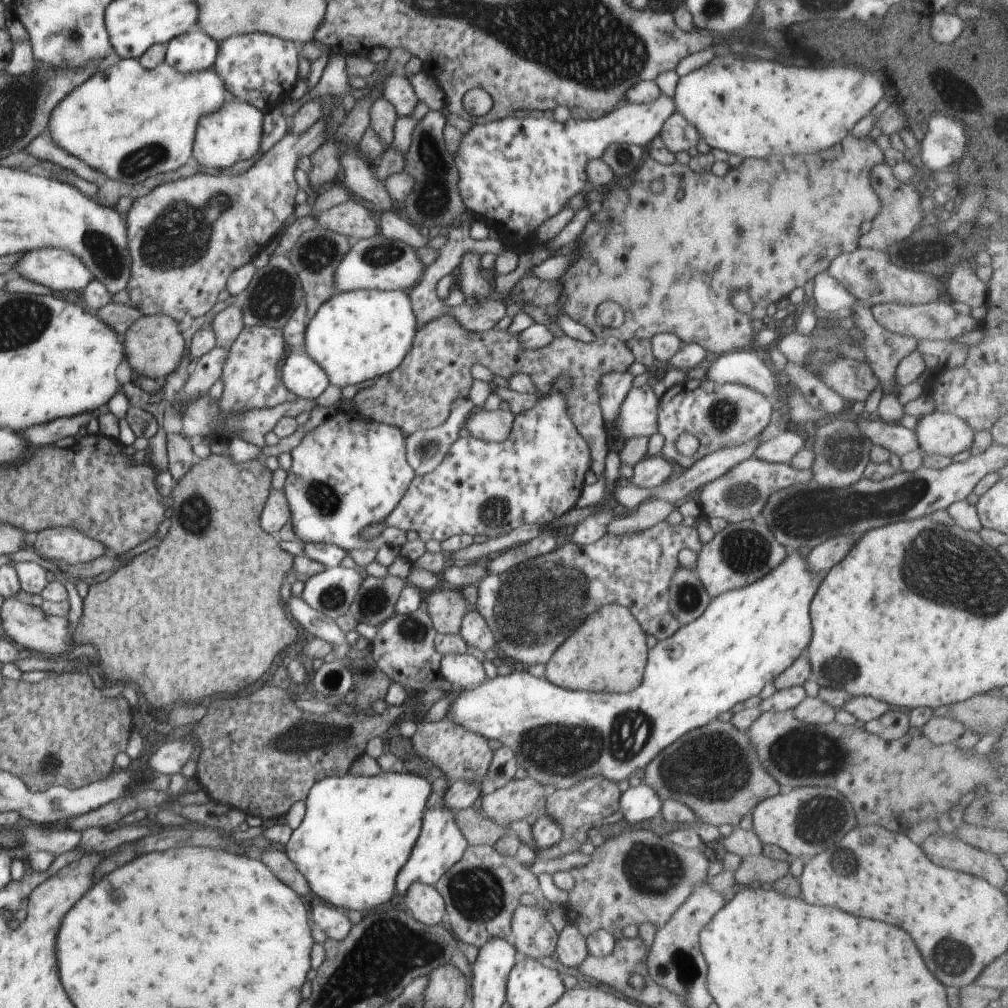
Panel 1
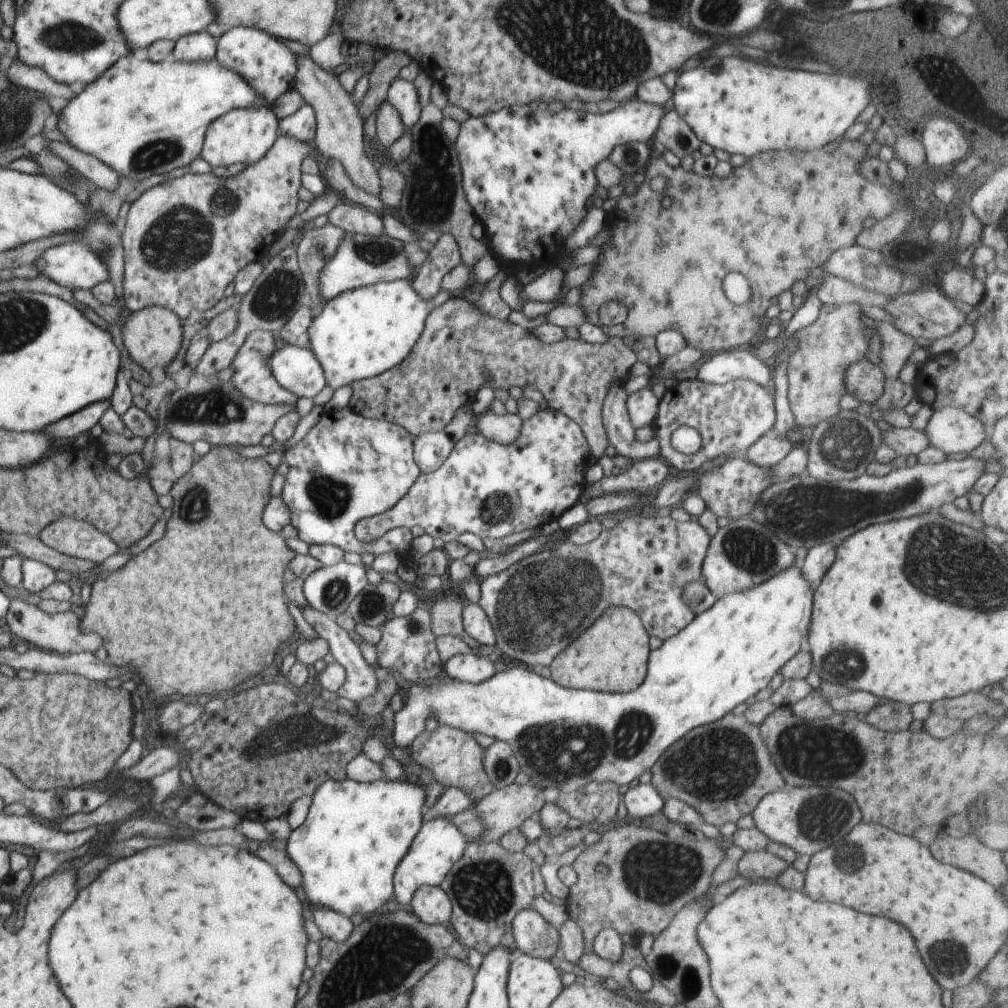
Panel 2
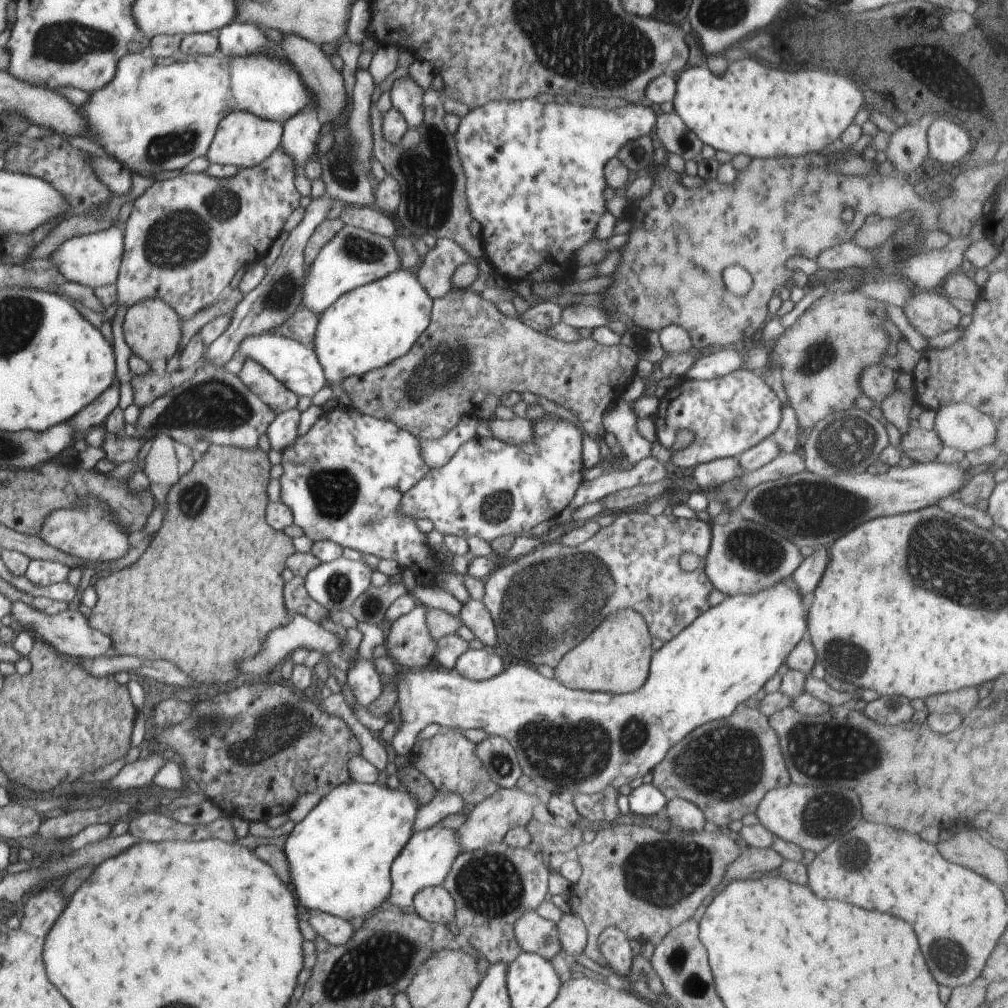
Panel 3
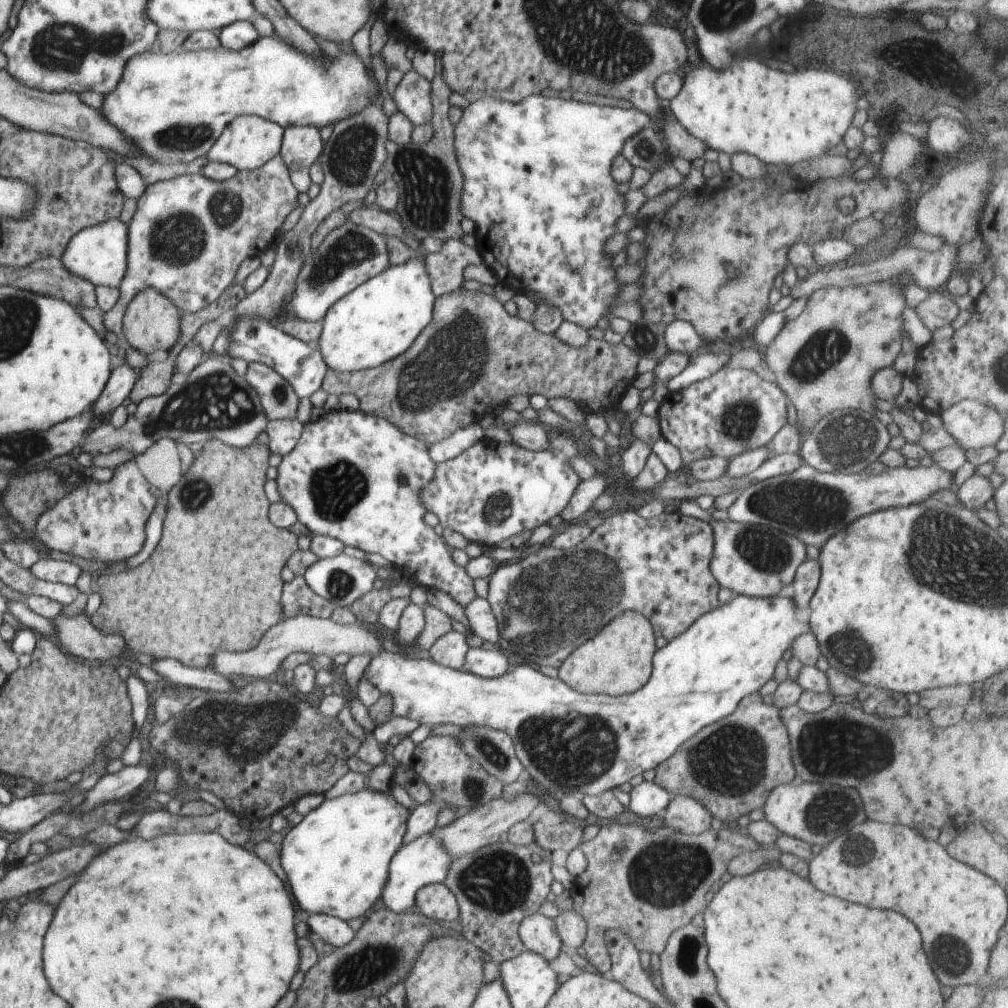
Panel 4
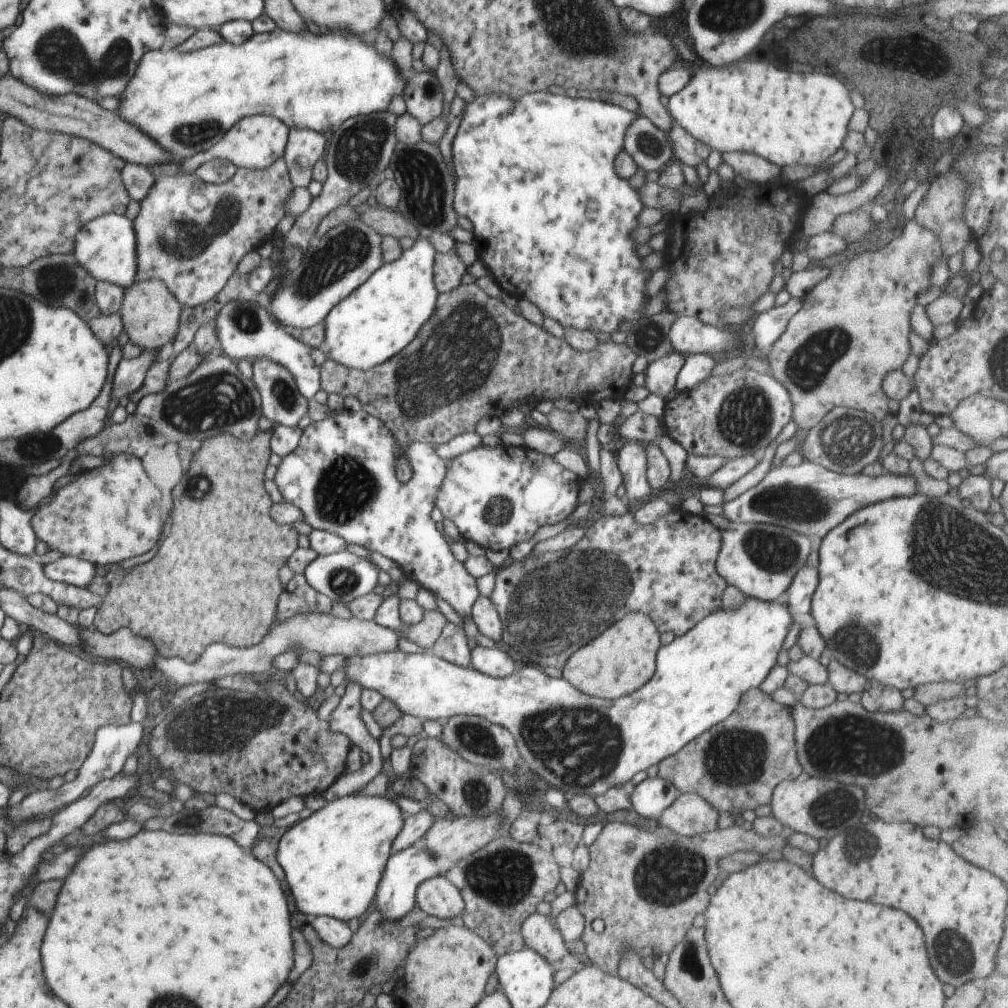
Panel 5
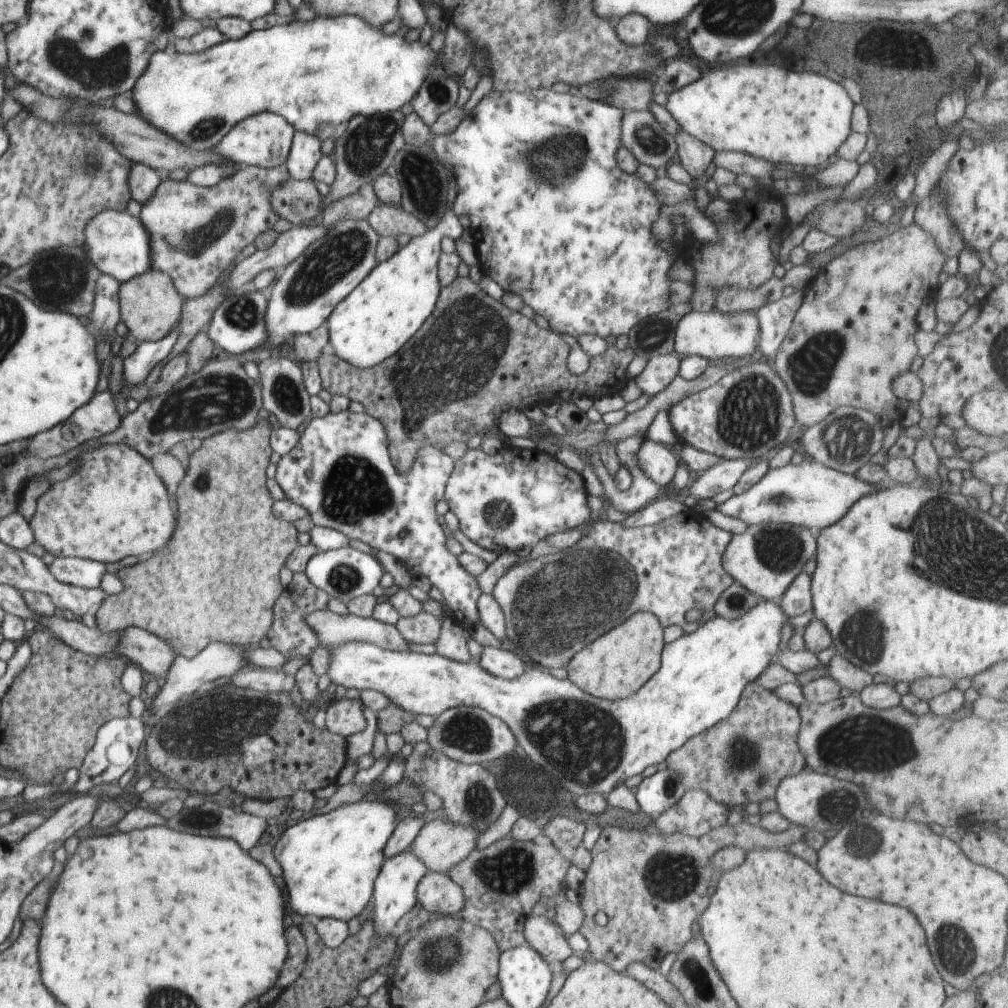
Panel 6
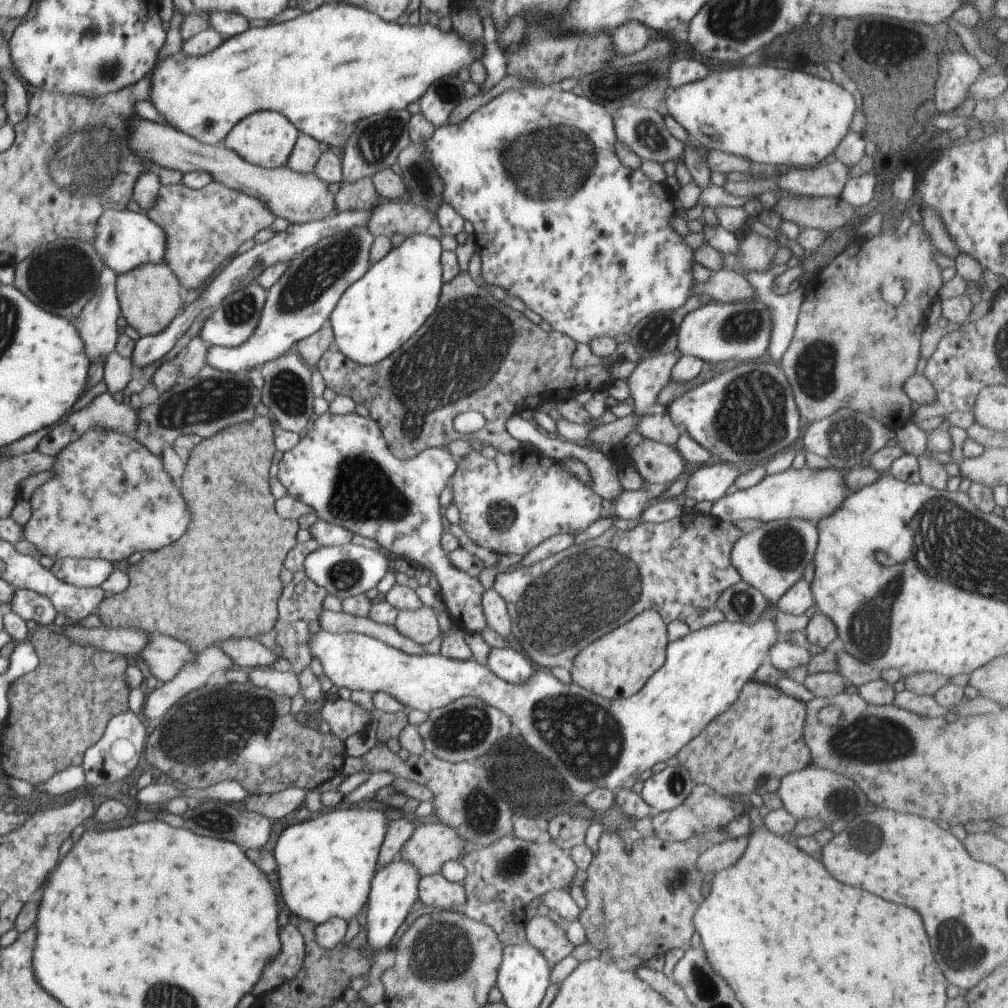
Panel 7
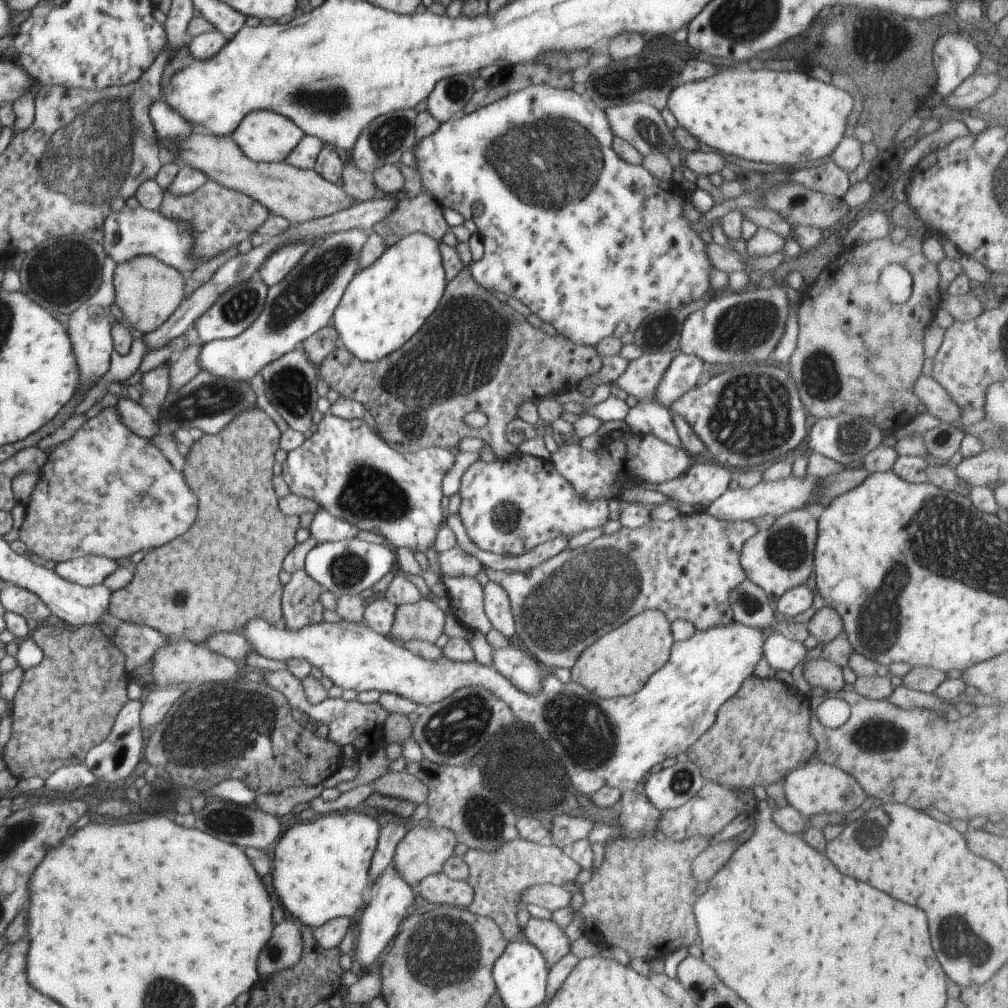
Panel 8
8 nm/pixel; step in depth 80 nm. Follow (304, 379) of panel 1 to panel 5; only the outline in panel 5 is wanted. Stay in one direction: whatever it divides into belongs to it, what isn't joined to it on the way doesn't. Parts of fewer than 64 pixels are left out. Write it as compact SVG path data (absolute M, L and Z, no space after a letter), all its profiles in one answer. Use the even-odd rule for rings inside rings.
M258 301L230 302L221 308L215 319L220 346L232 360L270 359L288 369L297 382L298 392L306 400L321 388L321 366L327 361L324 348L314 348L300 342L284 326L276 324L269 310Z

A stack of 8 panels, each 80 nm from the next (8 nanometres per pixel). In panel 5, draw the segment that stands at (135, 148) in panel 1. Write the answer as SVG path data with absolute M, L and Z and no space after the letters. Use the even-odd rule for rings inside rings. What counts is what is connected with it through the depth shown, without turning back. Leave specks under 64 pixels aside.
M275 28L269 33L254 33L244 44L233 45L222 41L220 44L209 46L202 50L195 50L189 53L180 52L178 49L171 50L151 50L140 57L133 77L130 78L124 92L119 98L119 105L116 114L126 122L133 124L138 130L156 141L165 151L175 155L177 161L189 159L195 154L207 151L211 146L220 142L222 135L232 128L239 120L252 115L268 115L280 119L288 128L312 129L324 134L334 132L338 127L349 118L358 115L367 115L373 112L386 111L390 99L394 96L402 95L406 89L407 79L400 79L394 69L391 57L380 56L374 49L374 45L366 45L362 42L359 35L352 34L351 31L322 31L322 36L314 36L308 30L300 33L288 33Z

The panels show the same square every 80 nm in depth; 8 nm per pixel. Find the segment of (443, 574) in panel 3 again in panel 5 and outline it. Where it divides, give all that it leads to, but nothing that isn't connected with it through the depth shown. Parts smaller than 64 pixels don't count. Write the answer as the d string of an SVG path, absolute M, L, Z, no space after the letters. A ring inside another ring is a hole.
M344 409L329 412L324 420L312 421L303 430L298 446L282 457L274 480L283 500L299 508L303 520L313 530L328 531L343 538L346 544L358 544L394 560L406 577L446 600L462 618L471 615L473 604L479 597L476 579L454 558L444 532L438 531L430 517L447 472L447 463L436 454L431 444L411 442L402 448L382 419L368 414L364 409L358 412ZM398 458L406 458L413 470L406 484L398 481L394 471Z

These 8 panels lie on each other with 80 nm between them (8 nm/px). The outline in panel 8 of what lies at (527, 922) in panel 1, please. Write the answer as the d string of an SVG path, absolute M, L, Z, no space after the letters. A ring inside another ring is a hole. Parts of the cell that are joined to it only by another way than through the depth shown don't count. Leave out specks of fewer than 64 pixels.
M531 917L523 933L526 940L544 955L548 969L570 952L570 939L566 937L564 928L552 919Z

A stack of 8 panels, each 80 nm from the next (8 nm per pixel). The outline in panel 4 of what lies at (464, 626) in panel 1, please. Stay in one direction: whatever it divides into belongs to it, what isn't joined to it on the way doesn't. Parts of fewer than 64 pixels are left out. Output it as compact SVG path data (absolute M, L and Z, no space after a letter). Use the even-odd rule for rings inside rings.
M477 597L465 606L464 612L470 623L471 630L486 642L499 646L499 624L494 616L490 603Z

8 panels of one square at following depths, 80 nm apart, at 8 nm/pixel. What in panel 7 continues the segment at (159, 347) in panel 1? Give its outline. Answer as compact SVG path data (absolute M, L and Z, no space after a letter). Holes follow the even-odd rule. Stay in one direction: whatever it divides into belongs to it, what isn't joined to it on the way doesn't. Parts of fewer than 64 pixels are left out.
M148 263L118 275L115 282L121 316L140 337L160 334L179 314L184 292L177 276L164 263Z

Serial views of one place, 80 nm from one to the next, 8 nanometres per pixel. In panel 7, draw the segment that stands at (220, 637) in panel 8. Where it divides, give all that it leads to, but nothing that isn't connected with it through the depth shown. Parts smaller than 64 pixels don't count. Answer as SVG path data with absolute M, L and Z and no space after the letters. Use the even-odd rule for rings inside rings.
M227 638L218 644L239 666L264 667L270 666L278 660L278 655L267 649L258 639L232 639Z

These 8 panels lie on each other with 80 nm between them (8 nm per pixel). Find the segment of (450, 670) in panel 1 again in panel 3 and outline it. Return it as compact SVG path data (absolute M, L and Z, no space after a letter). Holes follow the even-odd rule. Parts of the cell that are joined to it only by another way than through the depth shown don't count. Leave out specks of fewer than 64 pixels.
M469 649L458 658L454 669L464 678L476 681L486 681L498 674L502 674L506 666L502 660L500 651L489 654L486 650Z

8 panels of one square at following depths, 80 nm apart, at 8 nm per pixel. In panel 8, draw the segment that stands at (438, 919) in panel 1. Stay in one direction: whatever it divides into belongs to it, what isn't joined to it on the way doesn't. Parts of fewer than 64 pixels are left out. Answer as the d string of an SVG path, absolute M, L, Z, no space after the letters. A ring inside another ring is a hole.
M444 872L423 878L417 890L434 904L470 908L474 902L472 886L466 880L452 880Z

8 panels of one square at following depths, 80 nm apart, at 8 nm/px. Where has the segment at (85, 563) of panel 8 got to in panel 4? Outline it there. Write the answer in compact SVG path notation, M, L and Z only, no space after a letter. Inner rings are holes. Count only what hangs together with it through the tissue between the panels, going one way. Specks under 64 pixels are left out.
M40 556L29 571L37 579L70 586L75 585L78 577L83 573L82 569L72 562L54 560L47 556Z

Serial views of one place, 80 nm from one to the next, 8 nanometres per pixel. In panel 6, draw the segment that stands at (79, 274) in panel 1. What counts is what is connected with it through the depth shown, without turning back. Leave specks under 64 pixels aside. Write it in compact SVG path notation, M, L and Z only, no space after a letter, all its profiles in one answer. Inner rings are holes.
M100 211L84 227L85 250L89 262L102 275L108 275L119 283L125 283L150 269L151 250L149 236L142 226L140 219L136 219L126 211Z

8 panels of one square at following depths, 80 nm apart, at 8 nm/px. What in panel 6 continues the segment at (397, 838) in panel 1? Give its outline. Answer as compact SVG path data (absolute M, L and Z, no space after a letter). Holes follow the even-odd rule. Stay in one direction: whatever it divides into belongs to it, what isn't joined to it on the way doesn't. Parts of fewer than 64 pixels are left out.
M361 799L289 826L281 834L273 853L280 863L288 890L288 902L293 910L304 917L332 917L346 922L356 918L371 902L376 877L385 861L384 847L397 824L392 806L378 800Z

